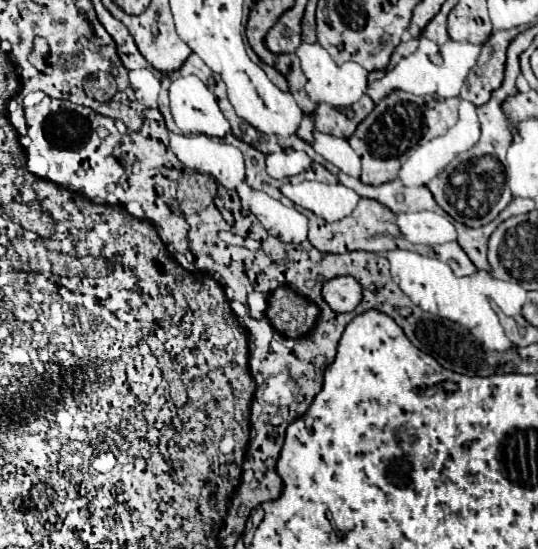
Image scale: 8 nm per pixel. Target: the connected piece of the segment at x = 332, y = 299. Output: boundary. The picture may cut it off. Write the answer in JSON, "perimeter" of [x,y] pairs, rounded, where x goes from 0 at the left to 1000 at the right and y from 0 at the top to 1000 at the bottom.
{"perimeter":[[[623,505],[600,519],[600,545],[623,570],[656,566],[671,552],[671,519],[656,505]]]}

